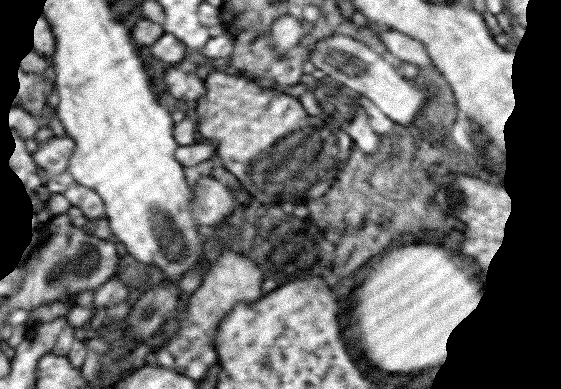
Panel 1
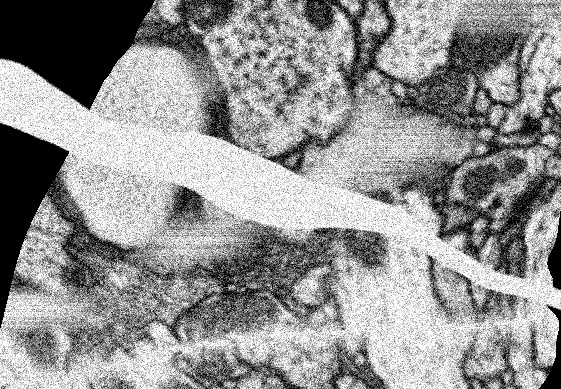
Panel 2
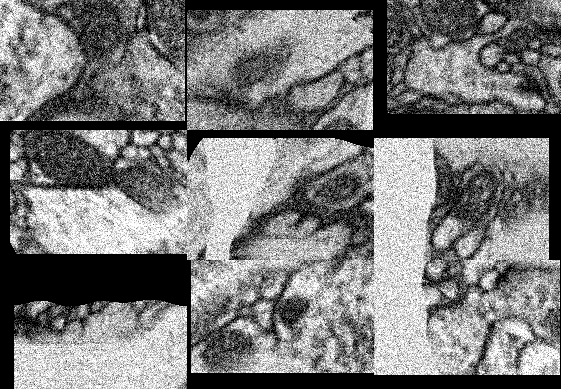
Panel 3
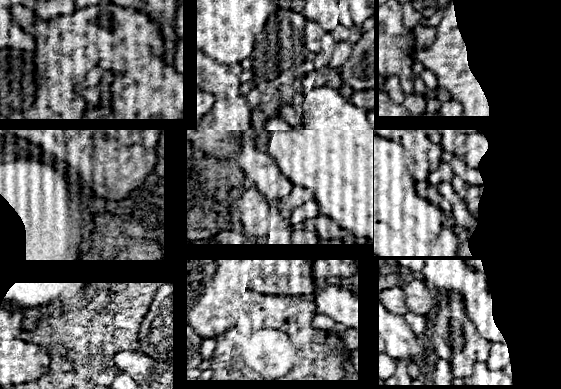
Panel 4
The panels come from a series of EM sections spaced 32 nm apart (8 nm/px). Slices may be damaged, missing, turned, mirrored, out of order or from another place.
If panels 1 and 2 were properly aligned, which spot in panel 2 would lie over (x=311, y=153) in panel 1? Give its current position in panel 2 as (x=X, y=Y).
(x=215, y=323)

